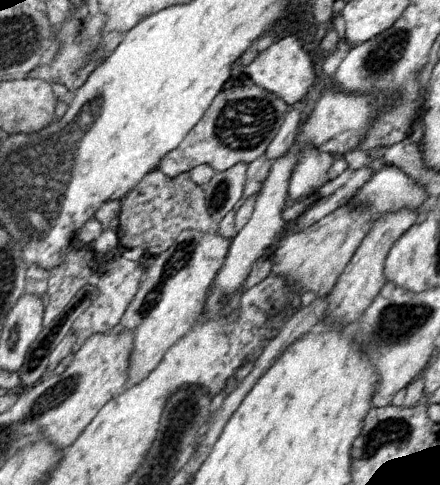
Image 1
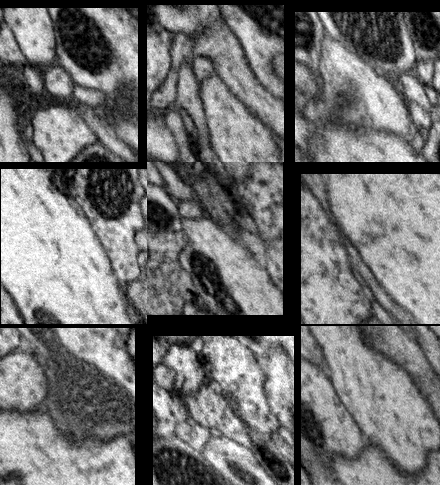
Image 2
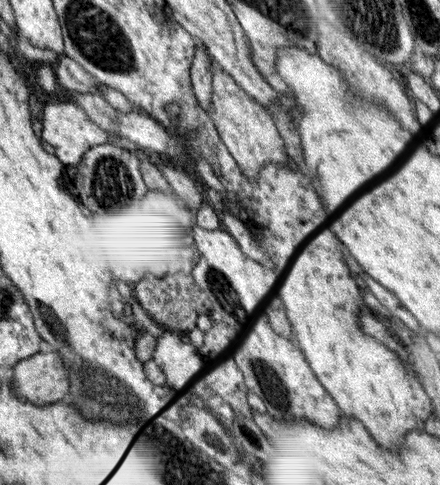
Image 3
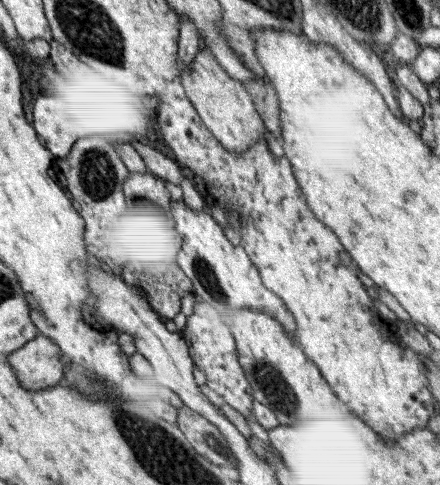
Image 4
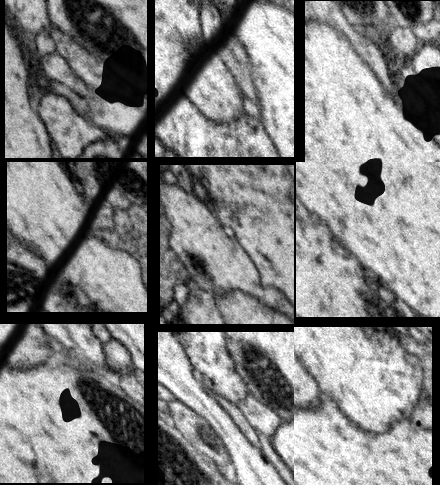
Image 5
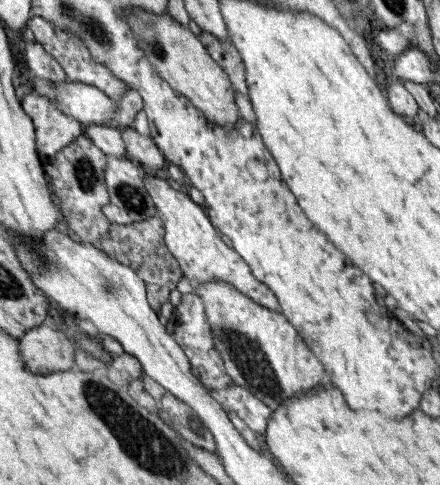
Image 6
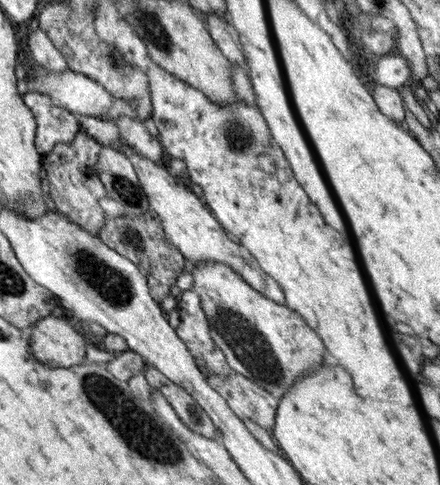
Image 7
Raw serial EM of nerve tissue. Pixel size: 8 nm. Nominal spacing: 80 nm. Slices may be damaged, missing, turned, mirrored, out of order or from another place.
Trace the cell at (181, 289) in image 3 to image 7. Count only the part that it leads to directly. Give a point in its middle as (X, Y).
(140, 238)

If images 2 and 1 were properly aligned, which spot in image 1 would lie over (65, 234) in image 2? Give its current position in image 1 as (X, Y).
(187, 90)

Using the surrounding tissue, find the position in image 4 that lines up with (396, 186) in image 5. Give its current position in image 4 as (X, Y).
(400, 198)

